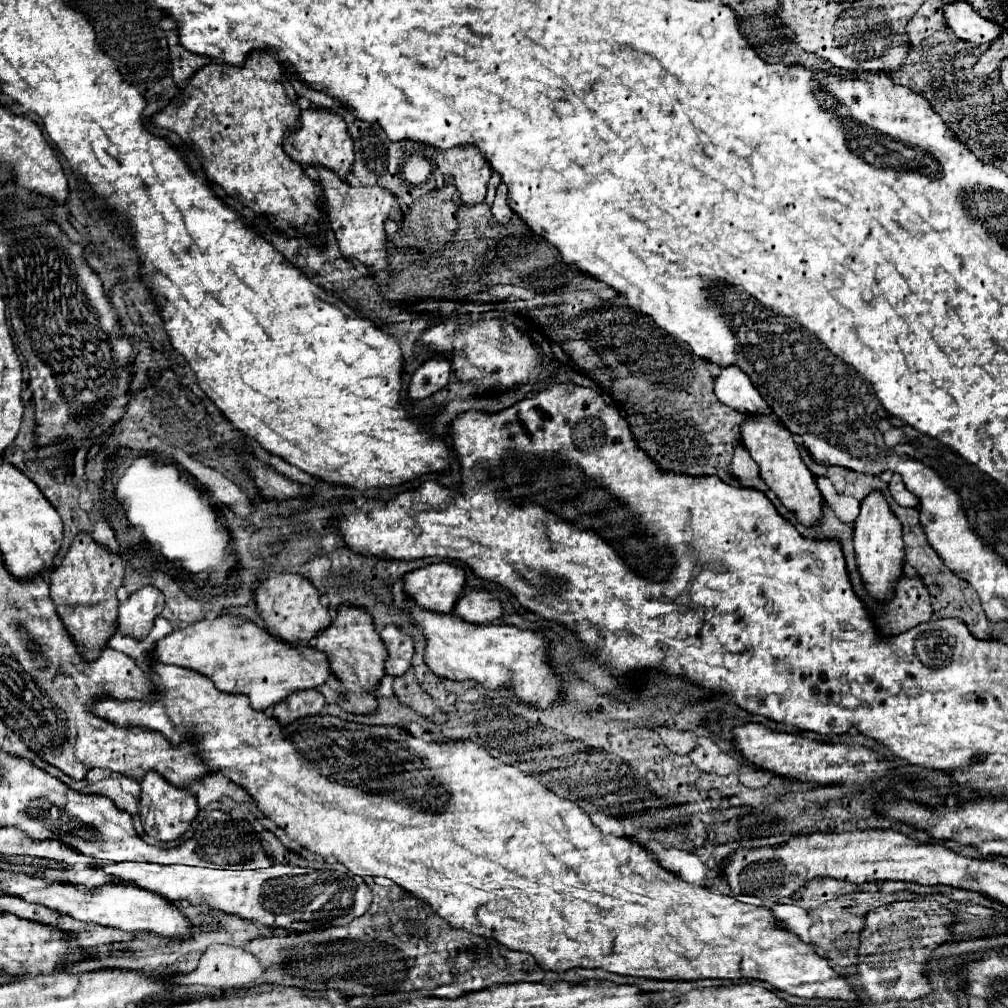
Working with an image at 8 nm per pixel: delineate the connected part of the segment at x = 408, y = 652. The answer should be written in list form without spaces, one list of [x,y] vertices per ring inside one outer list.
[[[386,625],[380,631],[380,637],[388,649],[388,659],[386,659],[386,673],[392,677],[404,675],[410,669],[410,659],[414,655],[414,645],[408,635],[404,635],[400,629],[394,625]]]

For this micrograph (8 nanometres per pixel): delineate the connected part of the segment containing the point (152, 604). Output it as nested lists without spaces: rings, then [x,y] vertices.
[[[144,587],[120,603],[118,631],[126,637],[142,641],[148,637],[154,619],[164,609],[164,595],[156,587]]]

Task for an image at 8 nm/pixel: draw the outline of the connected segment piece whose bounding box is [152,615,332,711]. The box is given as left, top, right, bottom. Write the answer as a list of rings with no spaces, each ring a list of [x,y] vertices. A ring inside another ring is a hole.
[[[220,615],[212,621],[202,619],[198,623],[184,627],[184,629],[174,629],[170,635],[166,635],[164,639],[160,639],[154,645],[152,659],[160,661],[160,663],[186,667],[200,675],[206,675],[208,679],[212,679],[216,689],[222,693],[246,695],[256,711],[266,711],[268,707],[278,705],[280,701],[284,701],[288,695],[292,695],[296,691],[314,689],[314,687],[322,685],[332,675],[328,659],[322,651],[318,651],[310,645],[302,645],[302,643],[292,643],[292,645],[284,643],[284,641],[272,637],[270,633],[266,633],[264,629],[260,629],[256,623],[246,621],[244,617],[238,617],[238,615]]]

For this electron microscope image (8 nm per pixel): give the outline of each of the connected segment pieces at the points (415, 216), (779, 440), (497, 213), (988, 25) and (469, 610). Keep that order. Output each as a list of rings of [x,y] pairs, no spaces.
[[[444,185],[442,189],[432,191],[432,195],[424,195],[424,199],[416,201],[408,215],[404,215],[406,223],[386,223],[386,235],[388,241],[394,243],[398,249],[416,249],[426,255],[436,255],[438,251],[448,249],[448,243],[452,241],[454,233],[458,231],[458,221],[456,221],[456,209],[458,205],[454,203],[454,185]]]
[[[750,415],[750,419],[746,419],[742,425],[742,443],[748,449],[750,457],[758,463],[760,477],[776,493],[776,497],[782,501],[782,505],[788,511],[792,511],[802,525],[806,525],[806,527],[818,525],[822,519],[824,499],[816,485],[814,475],[808,471],[808,467],[800,459],[792,433],[786,427],[776,425],[772,421],[772,415],[764,415],[764,417]]]
[[[502,183],[502,185],[498,187],[498,191],[496,191],[496,199],[494,199],[494,205],[492,205],[492,213],[494,213],[494,217],[496,217],[498,223],[508,223],[510,217],[512,217],[512,209],[508,207],[506,193],[508,193],[508,189],[506,189],[506,185]]]
[[[956,1],[956,5],[952,5],[948,13],[944,11],[944,17],[946,17],[948,27],[954,31],[958,39],[970,41],[974,45],[992,43],[992,39],[996,39],[1002,33],[998,23],[980,17],[970,5],[968,5],[968,11],[962,11],[960,1]]]
[[[466,591],[454,609],[468,623],[494,623],[502,619],[502,603],[488,591]]]

